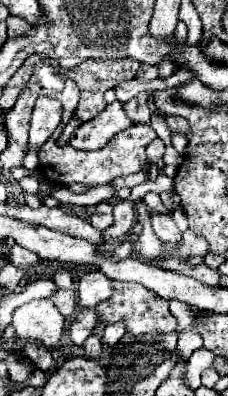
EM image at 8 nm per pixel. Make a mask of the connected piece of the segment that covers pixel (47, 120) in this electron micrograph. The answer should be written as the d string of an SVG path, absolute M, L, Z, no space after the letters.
M38 98L32 114L30 124L30 138L28 138L28 152L22 160L22 168L38 170L38 150L46 144L52 132L58 128L62 120L62 106L54 98Z

